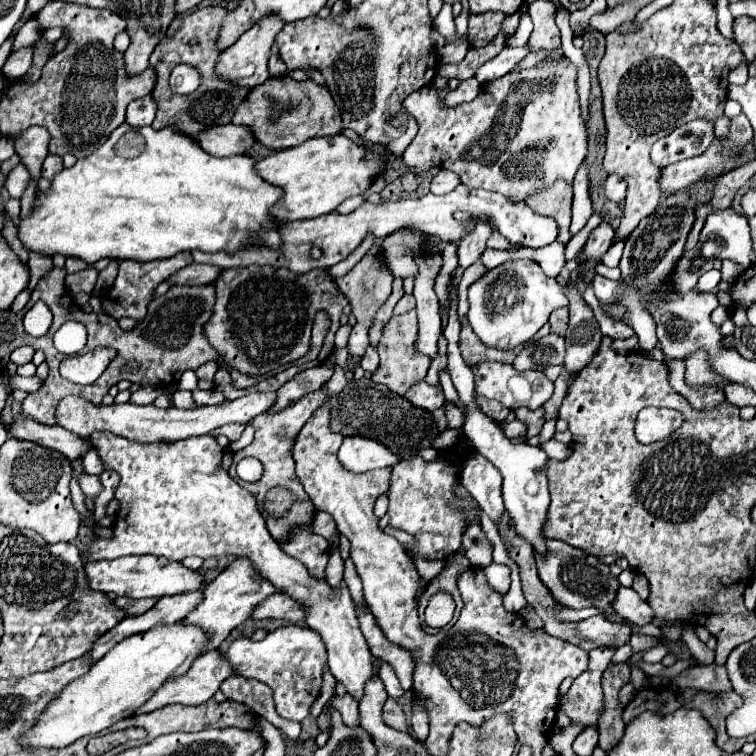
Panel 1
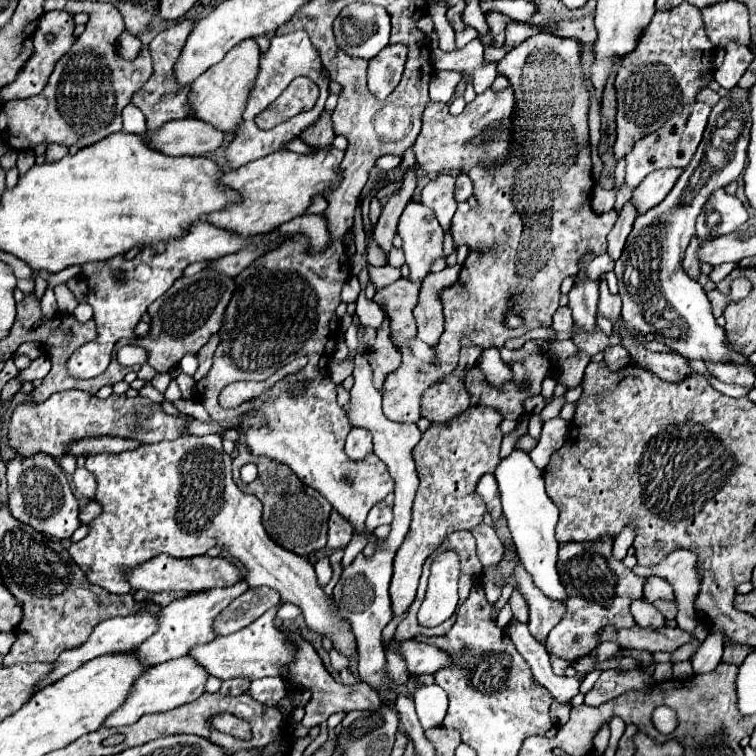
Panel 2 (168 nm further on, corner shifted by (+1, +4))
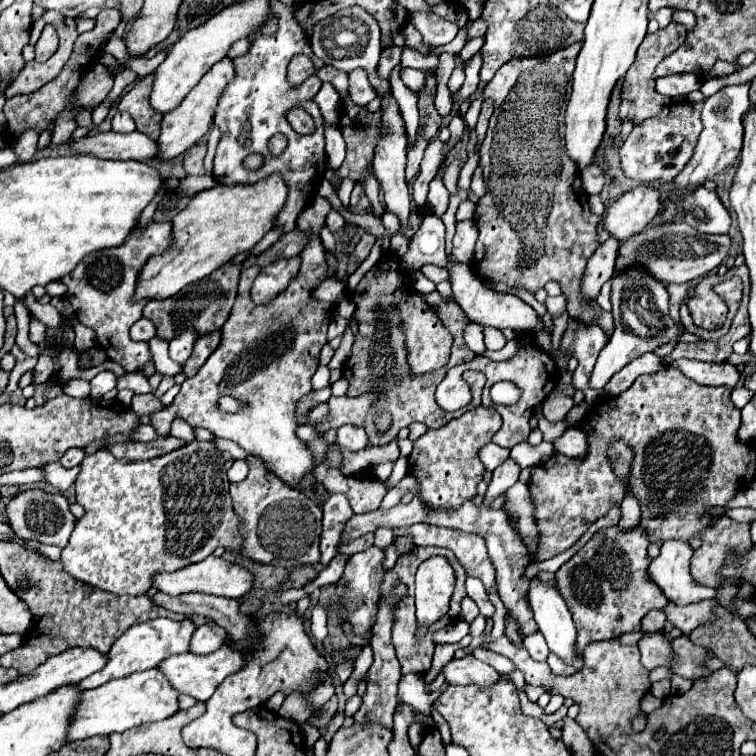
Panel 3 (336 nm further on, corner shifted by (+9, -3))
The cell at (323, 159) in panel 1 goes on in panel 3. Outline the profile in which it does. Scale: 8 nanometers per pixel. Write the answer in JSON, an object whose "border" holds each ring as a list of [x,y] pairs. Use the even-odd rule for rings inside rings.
{"border":[[[274,174],[258,184],[216,184],[214,188],[196,194],[188,206],[174,216],[168,250],[150,256],[142,266],[134,302],[172,298],[188,284],[210,276],[236,254],[248,252],[274,226],[276,214],[284,208],[286,192],[284,180]]]}

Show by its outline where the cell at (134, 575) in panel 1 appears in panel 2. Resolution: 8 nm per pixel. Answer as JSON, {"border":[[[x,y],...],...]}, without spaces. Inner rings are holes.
{"border":[[[156,555],[152,561],[144,561],[144,565],[136,565],[136,569],[128,569],[128,583],[132,589],[142,589],[148,593],[160,593],[160,591],[198,591],[198,589],[210,589],[210,587],[224,587],[234,585],[240,581],[238,569],[226,561],[224,557],[190,557],[190,559],[178,559],[172,555]]]}

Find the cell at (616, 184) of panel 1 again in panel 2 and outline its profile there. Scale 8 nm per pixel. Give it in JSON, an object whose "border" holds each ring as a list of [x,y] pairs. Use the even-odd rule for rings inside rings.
{"border":[[[692,103],[686,105],[682,109],[680,115],[672,117],[666,121],[664,127],[660,127],[658,131],[642,137],[630,155],[626,155],[626,185],[630,189],[636,189],[640,185],[640,181],[652,173],[654,169],[662,169],[662,167],[686,167],[692,161],[692,153],[696,153],[696,145],[700,145],[702,141],[702,133],[708,125],[708,115],[710,115],[710,105],[706,103]]]}

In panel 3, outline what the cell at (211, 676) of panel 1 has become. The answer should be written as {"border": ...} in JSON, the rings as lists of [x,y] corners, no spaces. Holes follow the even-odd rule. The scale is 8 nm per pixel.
{"border":[[[152,668],[148,672],[134,672],[132,676],[116,678],[112,682],[106,682],[106,684],[94,688],[94,690],[84,690],[82,692],[80,706],[72,716],[72,724],[68,726],[68,744],[76,742],[76,740],[92,738],[92,736],[108,736],[108,734],[114,734],[114,732],[124,732],[124,730],[130,730],[134,726],[146,724],[146,722],[164,720],[164,718],[172,716],[174,712],[178,712],[178,692],[168,684],[166,676],[158,668]]]}

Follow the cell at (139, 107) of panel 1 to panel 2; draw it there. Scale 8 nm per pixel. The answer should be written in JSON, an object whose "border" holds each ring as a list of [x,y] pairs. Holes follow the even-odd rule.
{"border":[[[126,105],[124,111],[122,111],[122,119],[124,119],[124,131],[126,133],[144,133],[148,131],[146,129],[146,119],[144,119],[144,113],[136,107],[136,105]]]}

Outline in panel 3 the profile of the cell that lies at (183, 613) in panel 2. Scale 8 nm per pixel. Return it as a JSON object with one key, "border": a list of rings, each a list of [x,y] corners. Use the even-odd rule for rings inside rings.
{"border":[[[156,618],[156,620],[150,620],[150,622],[144,622],[144,624],[134,624],[132,628],[128,628],[122,638],[118,638],[110,652],[108,652],[108,662],[106,666],[88,676],[86,680],[80,680],[76,684],[78,690],[88,690],[88,688],[96,688],[96,686],[102,686],[104,682],[108,680],[114,680],[114,678],[122,678],[122,676],[128,676],[132,672],[140,672],[140,670],[150,670],[150,668],[156,668],[164,658],[172,656],[172,654],[182,654],[182,652],[188,652],[188,644],[190,644],[190,636],[194,632],[194,624],[190,620],[182,620],[182,622],[174,622],[170,618]]]}

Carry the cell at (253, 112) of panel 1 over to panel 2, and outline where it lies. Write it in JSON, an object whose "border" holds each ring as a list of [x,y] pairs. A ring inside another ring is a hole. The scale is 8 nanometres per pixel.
{"border":[[[322,111],[320,121],[316,121],[316,125],[312,125],[312,129],[308,129],[308,133],[304,133],[300,139],[312,147],[328,147],[332,145],[334,137],[336,133],[332,131],[332,111]]]}

